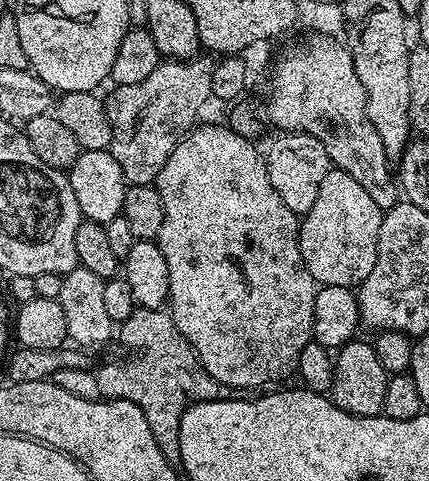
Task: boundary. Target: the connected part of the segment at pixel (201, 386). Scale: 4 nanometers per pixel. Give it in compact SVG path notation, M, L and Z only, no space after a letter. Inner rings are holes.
M134 309L132 316L121 322L120 338L121 334L123 344L131 350L130 358L123 362L110 362L94 370L98 393L103 399L119 398L136 404L140 412L144 412L144 420L148 420L148 428L152 428L152 436L156 436L160 452L164 452L169 462L178 464L178 433L184 411L194 402L216 402L223 398L233 398L236 391L233 386L217 382L203 368L196 352L188 340L184 340L165 309Z

